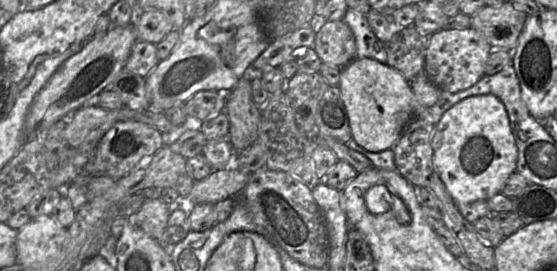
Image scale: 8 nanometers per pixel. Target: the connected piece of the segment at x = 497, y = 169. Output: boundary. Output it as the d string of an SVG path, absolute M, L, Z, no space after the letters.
M493 94L470 96L457 102L452 107L450 107L442 115L439 122L435 125L434 132L431 138L431 146L434 151L433 154L434 167L436 168L440 179L444 183L448 193L452 197L456 206L466 205L468 203L472 203L477 200L487 201L488 199L492 198L494 195L501 193L502 188L504 187L509 176L516 171L518 152L517 152L515 139L510 127L509 117L502 101Z

